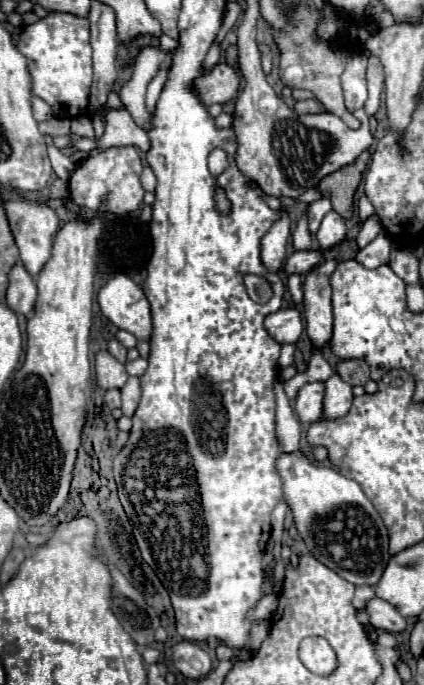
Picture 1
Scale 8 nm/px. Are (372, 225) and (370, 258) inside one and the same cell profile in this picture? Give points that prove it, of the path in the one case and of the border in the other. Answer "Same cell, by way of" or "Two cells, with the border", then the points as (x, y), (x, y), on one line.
Two cells, with the border (360, 248), (364, 249), (369, 245), (383, 229)

